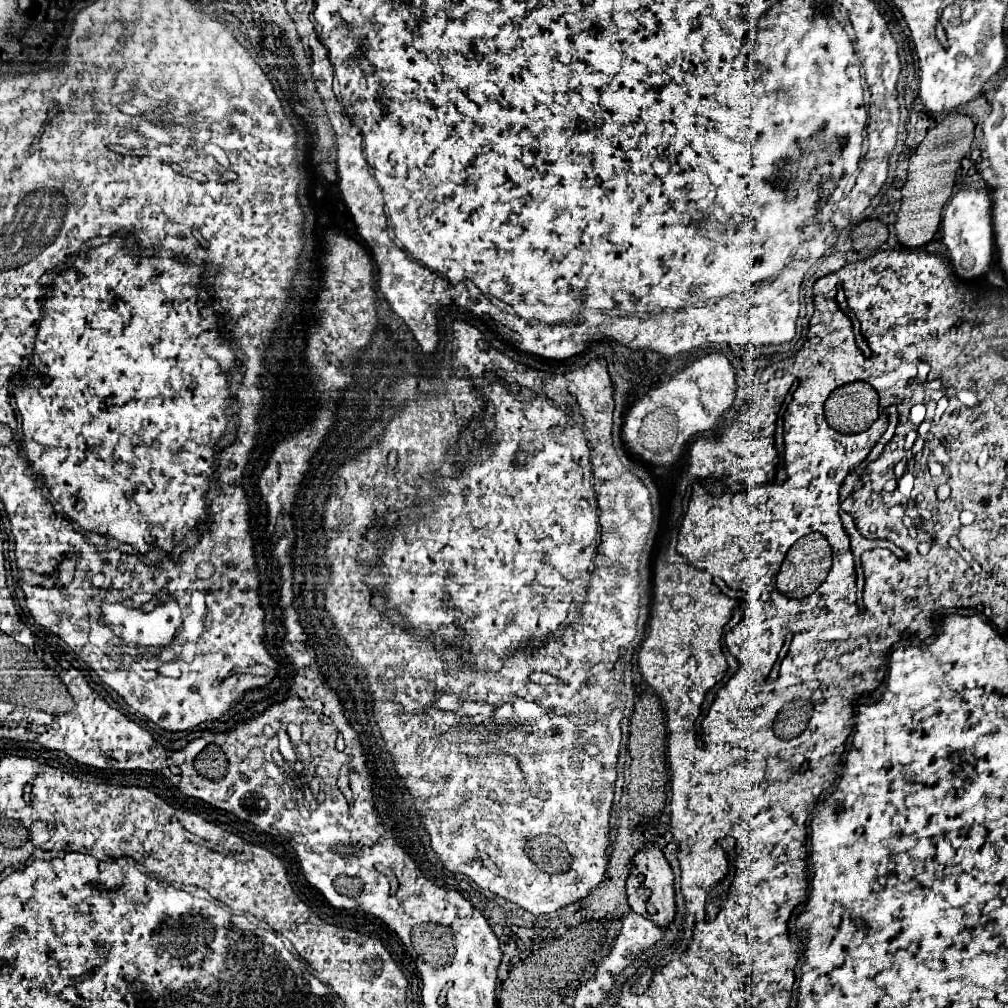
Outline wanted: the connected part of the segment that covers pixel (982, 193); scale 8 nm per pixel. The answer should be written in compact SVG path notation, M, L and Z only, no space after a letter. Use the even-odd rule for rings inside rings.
M961 188L945 206L941 222L943 242L951 256L955 274L963 280L977 278L989 270L993 258L993 226L991 226L991 194L987 188Z

